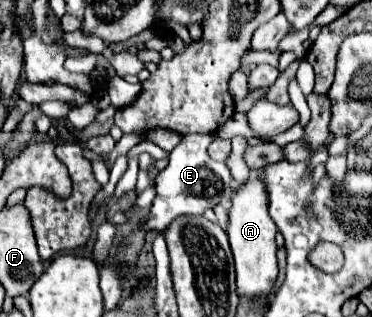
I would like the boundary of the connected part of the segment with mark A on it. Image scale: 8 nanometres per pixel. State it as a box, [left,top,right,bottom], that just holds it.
[228,173,278,297]

